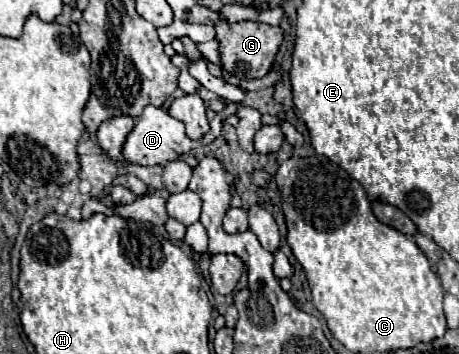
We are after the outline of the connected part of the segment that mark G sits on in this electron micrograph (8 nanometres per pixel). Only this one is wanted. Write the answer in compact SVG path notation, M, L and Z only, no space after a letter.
M219 20L215 24L215 40L219 42L219 54L223 68L237 78L263 78L275 60L275 54L283 42L283 30L261 22L229 22Z

